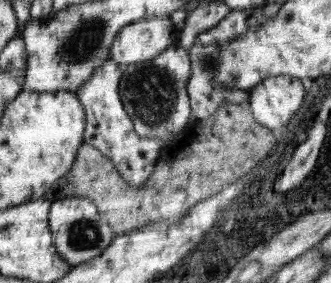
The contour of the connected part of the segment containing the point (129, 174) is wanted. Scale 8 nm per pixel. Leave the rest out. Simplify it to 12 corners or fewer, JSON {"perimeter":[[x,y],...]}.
{"perimeter":[[108,58],[74,93],[84,142],[131,185],[148,180],[164,147],[140,138]]}

